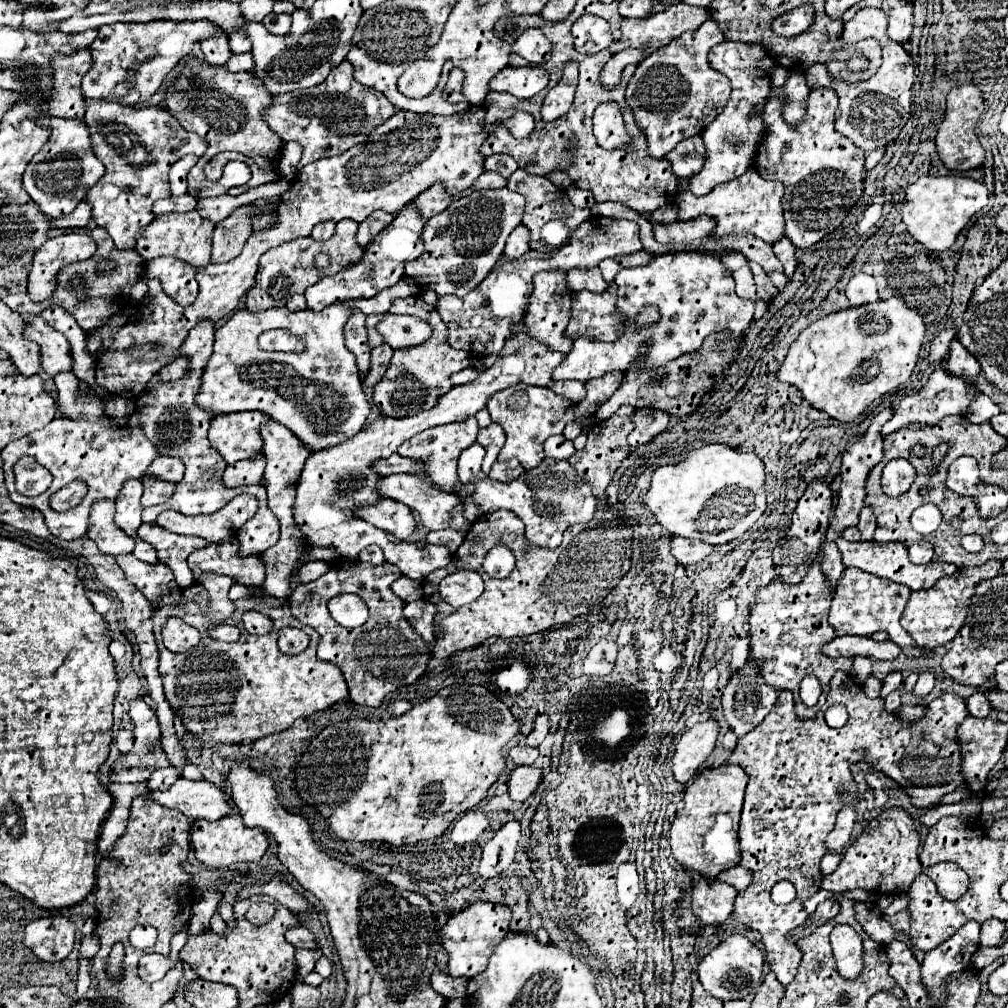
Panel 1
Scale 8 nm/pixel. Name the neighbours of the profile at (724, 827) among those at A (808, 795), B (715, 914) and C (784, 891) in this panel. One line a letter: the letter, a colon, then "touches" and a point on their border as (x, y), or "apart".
A: touches (740, 817)
B: touches (709, 881)
C: apart

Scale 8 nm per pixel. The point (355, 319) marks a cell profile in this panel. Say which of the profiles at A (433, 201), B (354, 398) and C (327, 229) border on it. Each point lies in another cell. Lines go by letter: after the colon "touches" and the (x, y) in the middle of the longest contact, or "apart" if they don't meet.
A: apart
B: touches (345, 343)
C: apart

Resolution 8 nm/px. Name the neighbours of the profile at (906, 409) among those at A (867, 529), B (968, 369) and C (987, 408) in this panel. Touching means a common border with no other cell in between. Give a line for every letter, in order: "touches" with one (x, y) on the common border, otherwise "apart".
A: apart
B: touches (954, 374)
C: touches (971, 404)

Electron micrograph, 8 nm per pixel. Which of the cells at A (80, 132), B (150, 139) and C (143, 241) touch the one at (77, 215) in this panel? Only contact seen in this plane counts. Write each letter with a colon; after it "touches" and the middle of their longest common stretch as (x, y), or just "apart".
A: touches (66, 214)
B: touches (90, 208)
C: apart

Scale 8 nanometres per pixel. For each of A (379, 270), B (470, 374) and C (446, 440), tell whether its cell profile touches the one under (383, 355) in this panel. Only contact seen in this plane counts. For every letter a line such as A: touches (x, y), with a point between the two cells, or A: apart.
A: apart
B: apart
C: apart

